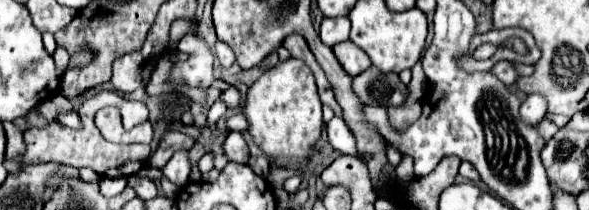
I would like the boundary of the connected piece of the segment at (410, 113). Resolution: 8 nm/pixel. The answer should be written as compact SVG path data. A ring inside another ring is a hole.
M416 63L412 67L412 81L408 85L410 93L406 97L406 101L398 107L390 107L388 115L390 115L390 125L394 129L404 131L408 125L412 125L418 117L420 117L420 109L422 109L422 95L424 95L424 83L426 83L426 75L422 71L422 65Z

